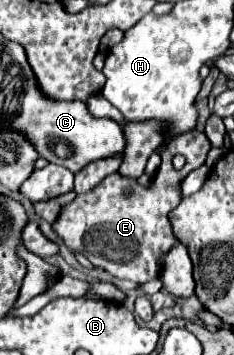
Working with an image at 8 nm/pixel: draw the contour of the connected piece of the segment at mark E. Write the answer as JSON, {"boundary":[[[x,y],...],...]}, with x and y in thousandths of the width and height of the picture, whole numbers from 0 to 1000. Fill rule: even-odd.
{"boundary":[[[808,369],[748,386],[697,425],[688,462],[645,504],[637,527],[594,521],[568,499],[526,499],[517,487],[457,493],[406,532],[329,549],[303,572],[286,572],[244,623],[226,628],[226,651],[269,673],[303,713],[440,713],[440,724],[406,741],[406,752],[449,758],[500,786],[551,786],[585,803],[628,797],[679,780],[679,741],[756,685],[739,645],[722,639],[722,594],[739,594],[774,572],[774,510],[842,470],[859,470],[902,420],[902,397],[859,369]],[[748,431],[791,437],[782,476],[748,476],[731,465],[731,442]],[[526,532],[560,532],[560,555],[526,555]]]}

